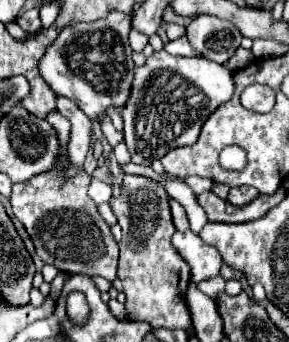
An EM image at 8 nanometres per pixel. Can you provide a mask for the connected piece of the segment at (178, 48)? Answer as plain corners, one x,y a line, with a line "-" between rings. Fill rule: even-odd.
181,36
179,40
173,40
173,42
167,42
165,44
165,52
167,54
173,54
173,56
201,56
193,50
193,46
189,44
187,36

